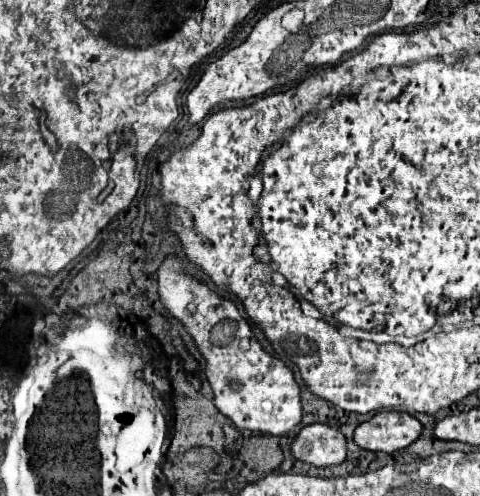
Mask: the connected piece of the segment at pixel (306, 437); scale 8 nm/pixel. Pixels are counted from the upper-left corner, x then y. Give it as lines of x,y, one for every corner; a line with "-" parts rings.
309,424
291,444
291,452
297,460
313,466
335,466
345,460
347,442
337,428
327,424

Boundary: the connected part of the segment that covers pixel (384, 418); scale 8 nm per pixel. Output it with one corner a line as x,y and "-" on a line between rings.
379,412
357,426
353,440
375,452
395,452
413,444
423,432
421,422
405,412

